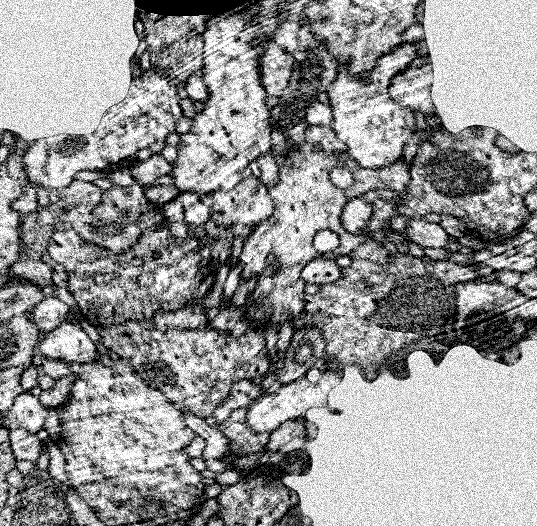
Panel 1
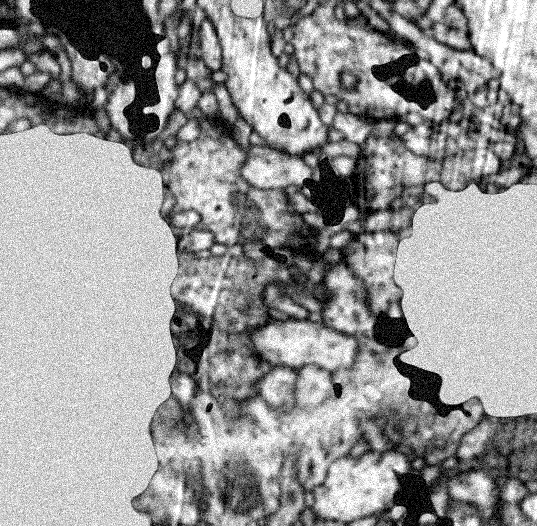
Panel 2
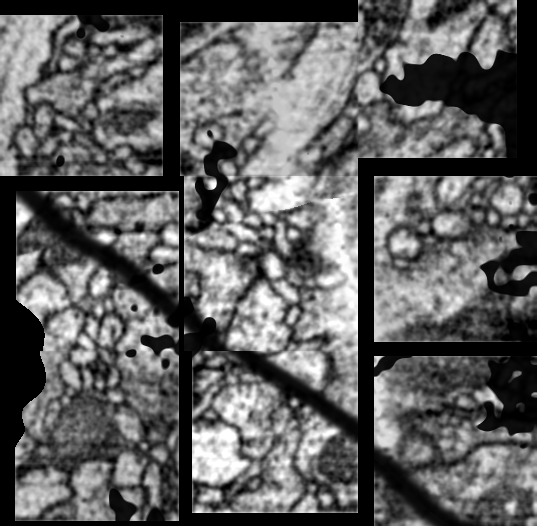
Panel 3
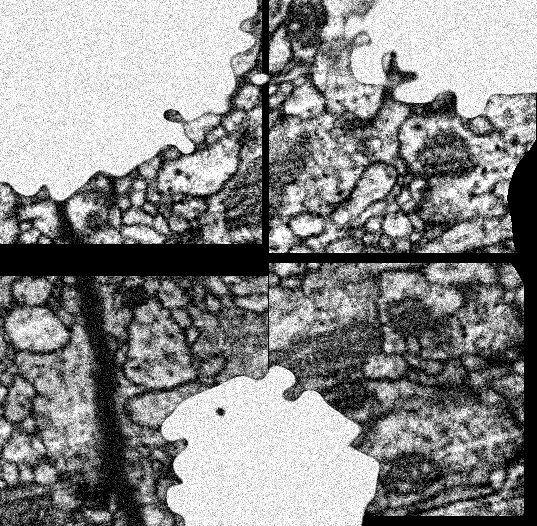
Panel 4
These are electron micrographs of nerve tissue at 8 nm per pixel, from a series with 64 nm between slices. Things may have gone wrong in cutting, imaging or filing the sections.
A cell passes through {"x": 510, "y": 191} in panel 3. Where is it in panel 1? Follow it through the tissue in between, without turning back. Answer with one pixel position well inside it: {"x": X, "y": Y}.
{"x": 425, "y": 234}

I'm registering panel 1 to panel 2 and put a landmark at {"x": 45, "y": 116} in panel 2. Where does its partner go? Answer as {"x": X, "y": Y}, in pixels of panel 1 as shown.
{"x": 474, "y": 131}

